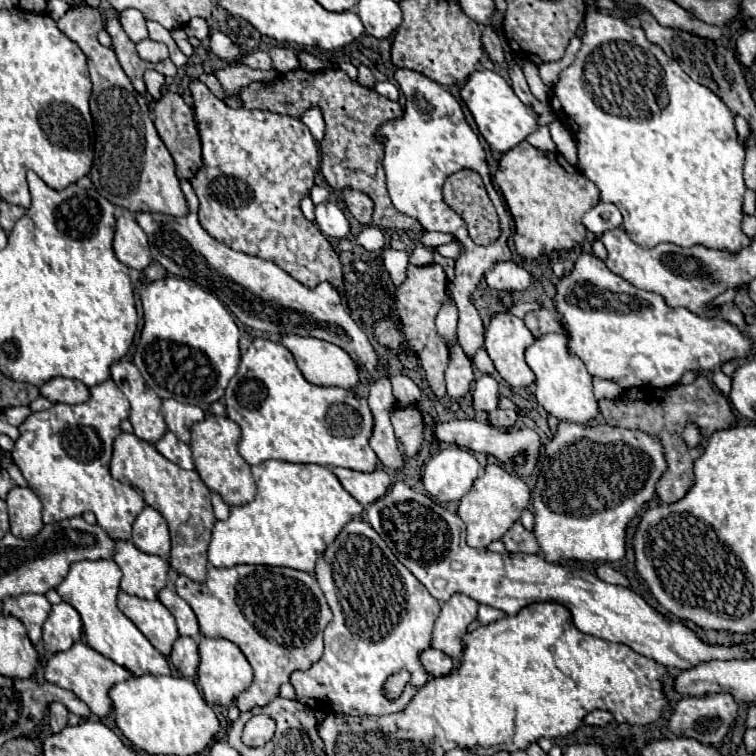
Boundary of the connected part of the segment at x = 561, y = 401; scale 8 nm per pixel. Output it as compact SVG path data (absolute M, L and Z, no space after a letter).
M545 334L535 338L525 350L525 362L535 374L535 398L555 418L585 424L599 414L597 400L593 396L593 378L585 370L585 364L569 354L569 340L565 334Z

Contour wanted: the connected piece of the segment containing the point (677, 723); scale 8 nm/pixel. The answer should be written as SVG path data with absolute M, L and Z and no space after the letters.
M717 692L717 694L705 694L705 696L689 696L683 698L675 704L675 710L671 714L669 720L669 730L677 736L687 736L687 738L695 738L701 744L719 744L723 740L723 736L729 732L733 720L737 718L737 702L731 694L727 692Z

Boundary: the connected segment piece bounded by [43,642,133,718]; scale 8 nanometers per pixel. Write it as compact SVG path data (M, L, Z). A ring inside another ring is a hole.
M77 642L73 644L69 650L65 652L57 652L53 654L47 664L45 664L45 670L43 670L43 676L47 678L47 682L59 686L59 688L65 688L65 690L71 690L77 698L81 698L89 710L103 718L107 714L111 714L113 710L113 704L109 704L109 688L121 680L127 680L129 676L133 676L129 670L125 670L123 666L115 664L113 660L101 656L99 652L95 652L89 644L85 642Z

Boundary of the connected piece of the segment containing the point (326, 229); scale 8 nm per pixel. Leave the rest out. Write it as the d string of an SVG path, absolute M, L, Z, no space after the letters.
M321 202L315 206L315 218L317 218L317 228L331 238L345 238L349 234L349 222L345 214L331 202Z

